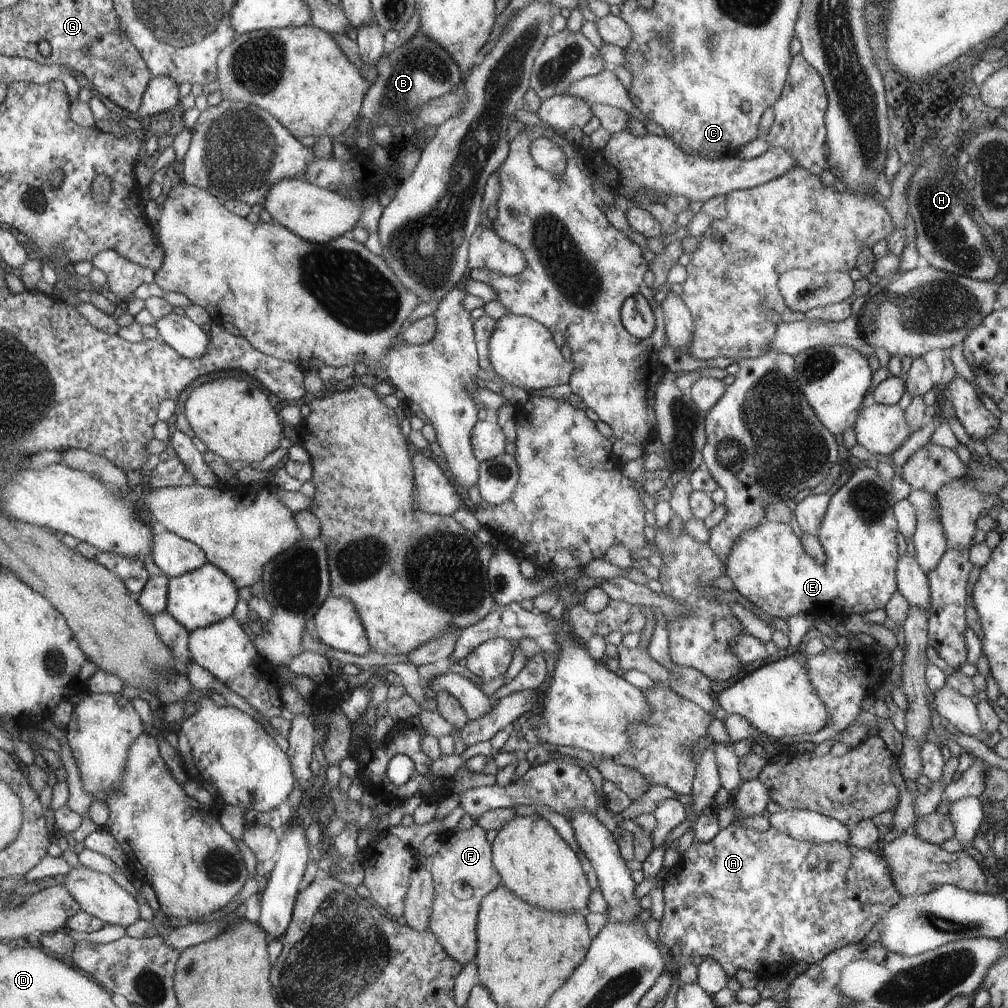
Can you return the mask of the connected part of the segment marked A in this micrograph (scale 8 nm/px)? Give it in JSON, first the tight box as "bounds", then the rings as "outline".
{"bounds":[658,823,902,979],"outline":[[[733,823],[720,830],[708,844],[692,843],[686,854],[673,867],[667,869],[664,884],[664,914],[658,929],[658,938],[663,942],[677,960],[701,961],[712,959],[720,963],[724,972],[734,979],[738,970],[750,971],[760,979],[780,978],[789,972],[795,963],[804,961],[806,964],[816,964],[827,958],[832,952],[852,943],[861,943],[870,929],[890,910],[898,904],[902,896],[892,880],[891,868],[887,860],[882,857],[878,848],[862,849],[844,843],[818,843],[798,841],[779,829],[770,827],[764,832],[756,831],[744,826],[735,826]]]}

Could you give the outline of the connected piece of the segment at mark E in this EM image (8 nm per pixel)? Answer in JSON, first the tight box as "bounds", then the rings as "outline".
{"bounds":[726,468,898,620],"outline":[[[860,468],[830,497],[820,522],[817,537],[826,554],[824,564],[804,551],[791,526],[767,518],[760,526],[742,532],[740,540],[736,540],[728,556],[726,575],[743,599],[782,620],[800,612],[849,616],[884,609],[895,595],[898,580],[892,506],[890,481],[880,477],[874,468]]]}

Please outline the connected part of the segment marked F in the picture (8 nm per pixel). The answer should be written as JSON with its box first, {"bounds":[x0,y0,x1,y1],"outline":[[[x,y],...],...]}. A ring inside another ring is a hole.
{"bounds":[429,824,502,966],"outline":[[[475,824],[468,830],[445,833],[441,838],[441,848],[431,857],[429,866],[435,882],[429,931],[435,933],[447,953],[464,966],[475,962],[479,948],[476,924],[483,899],[502,884],[502,874],[495,868],[492,844],[487,840],[486,832]]]}

